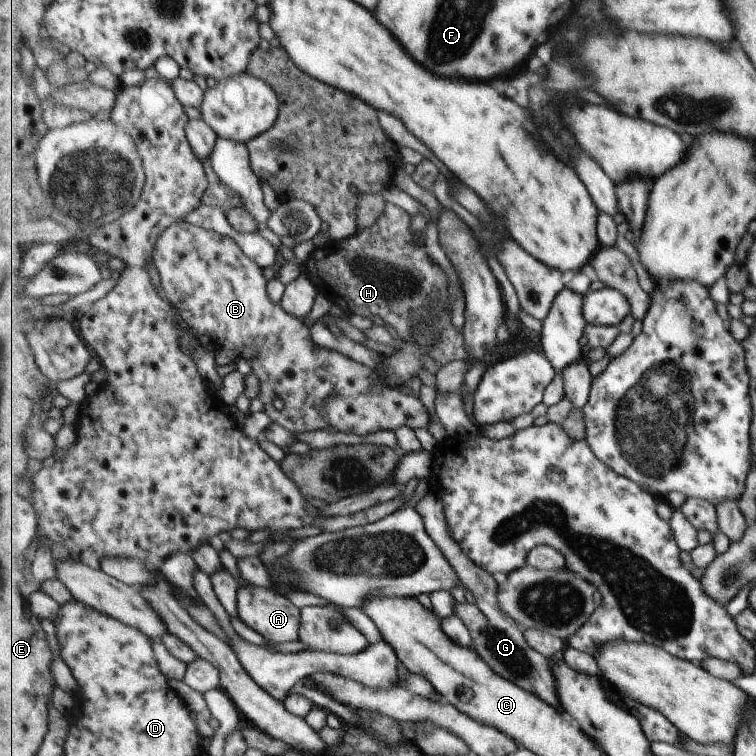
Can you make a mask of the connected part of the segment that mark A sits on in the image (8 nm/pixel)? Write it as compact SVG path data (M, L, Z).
M247 584L247 586L239 588L239 600L237 602L239 603L239 618L249 628L263 634L267 640L271 640L275 644L279 644L279 642L289 644L289 642L299 641L302 612L285 595L277 594L269 588Z

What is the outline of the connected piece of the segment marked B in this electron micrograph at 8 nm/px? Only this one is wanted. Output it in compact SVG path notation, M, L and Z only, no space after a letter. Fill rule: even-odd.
M180 221L160 235L152 258L160 276L162 293L177 311L181 311L180 316L197 334L215 336L223 342L223 346L255 345L257 359L250 363L252 372L260 381L257 397L271 422L287 428L293 434L329 430L331 426L364 436L381 430L399 430L403 426L427 430L429 414L418 397L405 394L401 388L393 388L387 382L385 388L377 386L373 372L363 366L363 362L357 362L339 350L317 346L317 342L313 342L311 327L305 326L302 318L283 310L280 302L272 302L267 294L269 272L253 262L233 238ZM277 396L281 396L285 403L285 408L280 411L275 410Z

